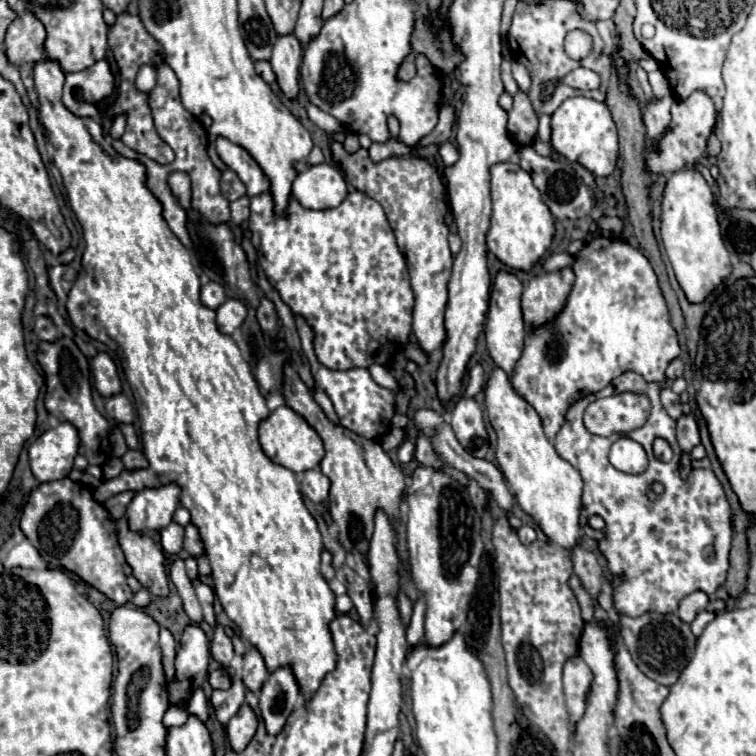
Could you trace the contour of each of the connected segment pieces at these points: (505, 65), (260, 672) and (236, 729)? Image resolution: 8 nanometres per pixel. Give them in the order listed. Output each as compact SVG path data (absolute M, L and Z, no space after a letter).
M508 59L502 61L502 83L504 83L506 93L510 93L514 99L514 105L508 111L508 131L510 131L512 139L516 141L516 145L526 147L526 145L534 143L534 139L536 139L538 115L532 111L530 99L526 97L526 93L520 91L520 87L512 79Z
M252 647L246 655L244 655L244 673L242 673L242 681L246 685L248 691L252 693L260 693L260 687L266 683L268 679L268 671L264 665L262 655Z
M242 705L240 711L226 725L226 737L228 737L232 751L236 751L236 753L244 751L244 747L254 737L256 727L258 727L258 719L256 719L254 711L248 705Z

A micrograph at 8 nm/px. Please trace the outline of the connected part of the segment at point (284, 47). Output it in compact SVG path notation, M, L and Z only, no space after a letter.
M294 35L278 37L274 51L272 51L270 65L272 65L276 81L286 99L296 99L296 95L300 91L300 83L298 83L300 63L302 63L300 41Z

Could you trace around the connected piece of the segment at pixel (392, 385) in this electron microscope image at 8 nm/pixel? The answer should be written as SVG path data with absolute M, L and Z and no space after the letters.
M372 365L370 369L370 375L374 377L374 381L378 383L378 385L382 385L382 387L386 387L386 389L398 389L400 387L400 383L392 377L392 373L384 367L384 365Z

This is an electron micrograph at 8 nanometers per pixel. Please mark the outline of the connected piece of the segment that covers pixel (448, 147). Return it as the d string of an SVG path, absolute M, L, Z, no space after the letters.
M450 141L442 143L442 145L438 147L438 153L440 153L440 159L442 159L442 163L444 163L446 167L452 165L452 163L456 163L456 159L458 159L458 151L456 151L454 143L450 143Z

